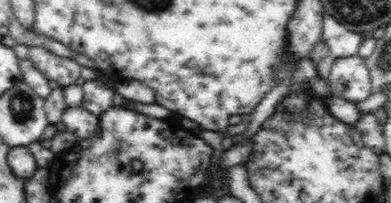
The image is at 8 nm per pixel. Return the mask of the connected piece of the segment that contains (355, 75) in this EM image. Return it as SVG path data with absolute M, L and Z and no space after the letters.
M359 55L337 58L332 63L328 83L333 96L355 103L367 99L373 91L369 69Z

